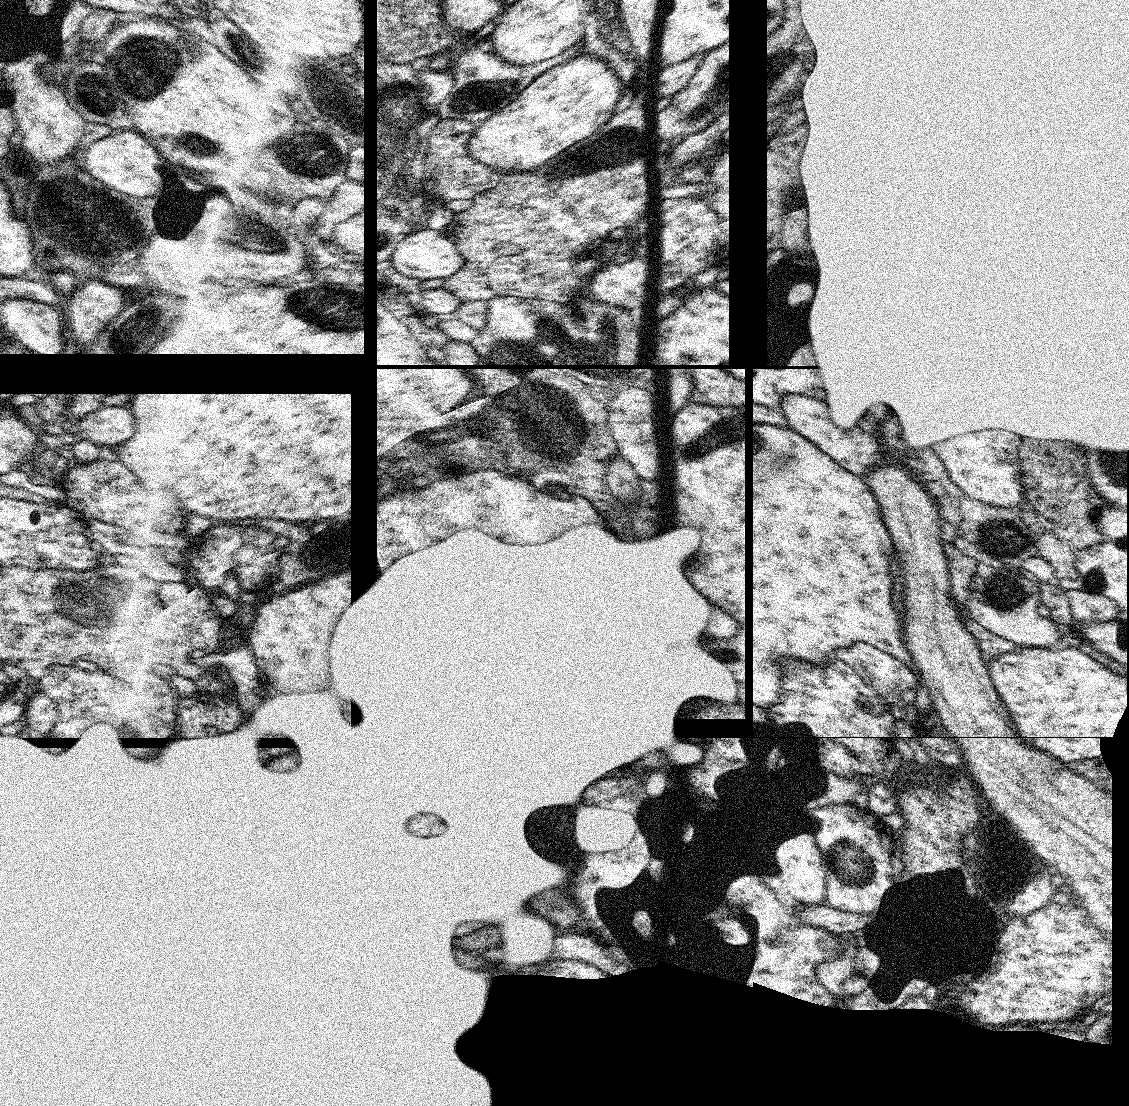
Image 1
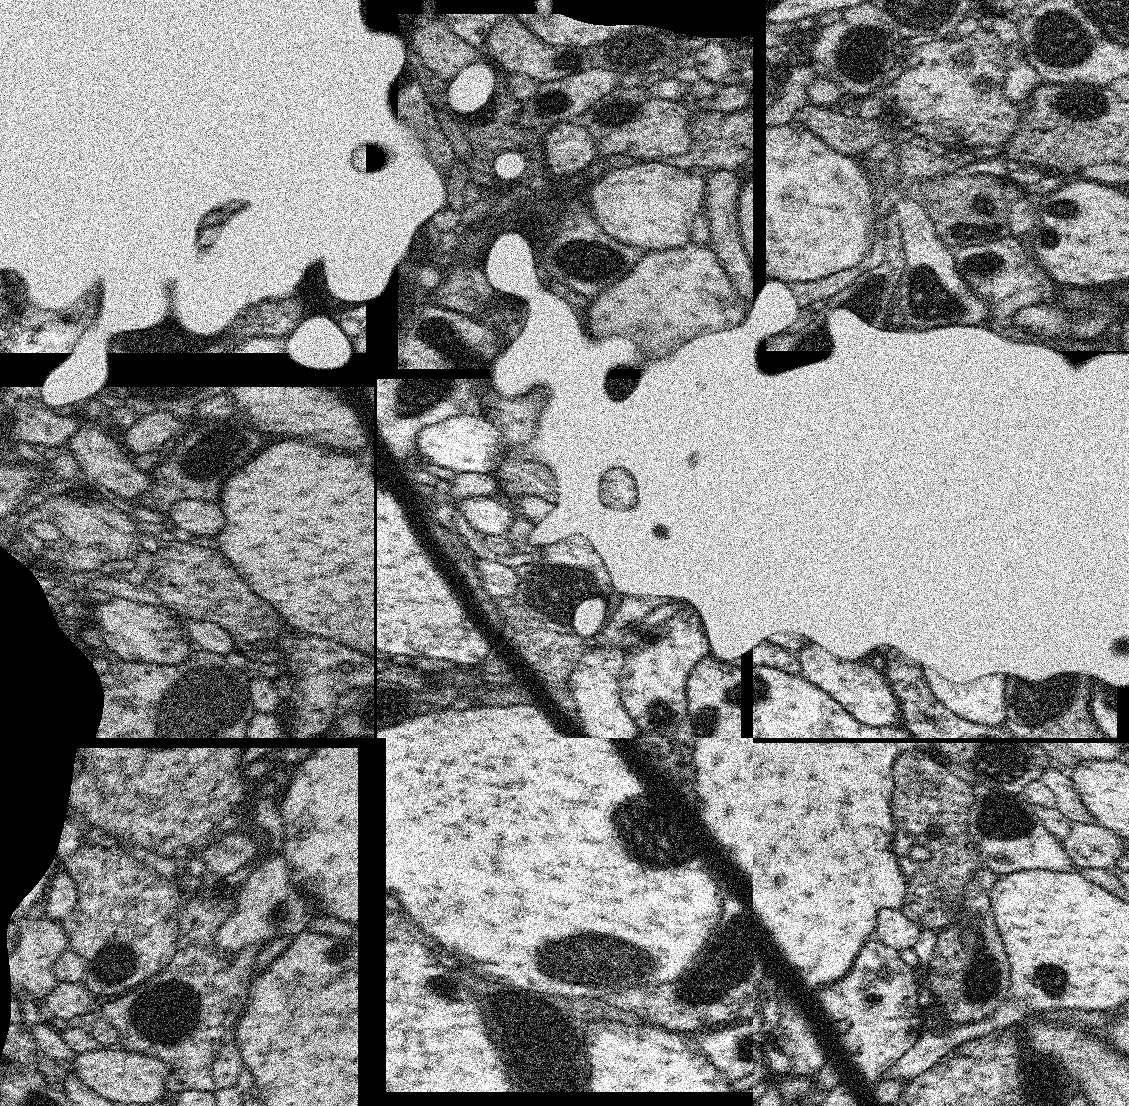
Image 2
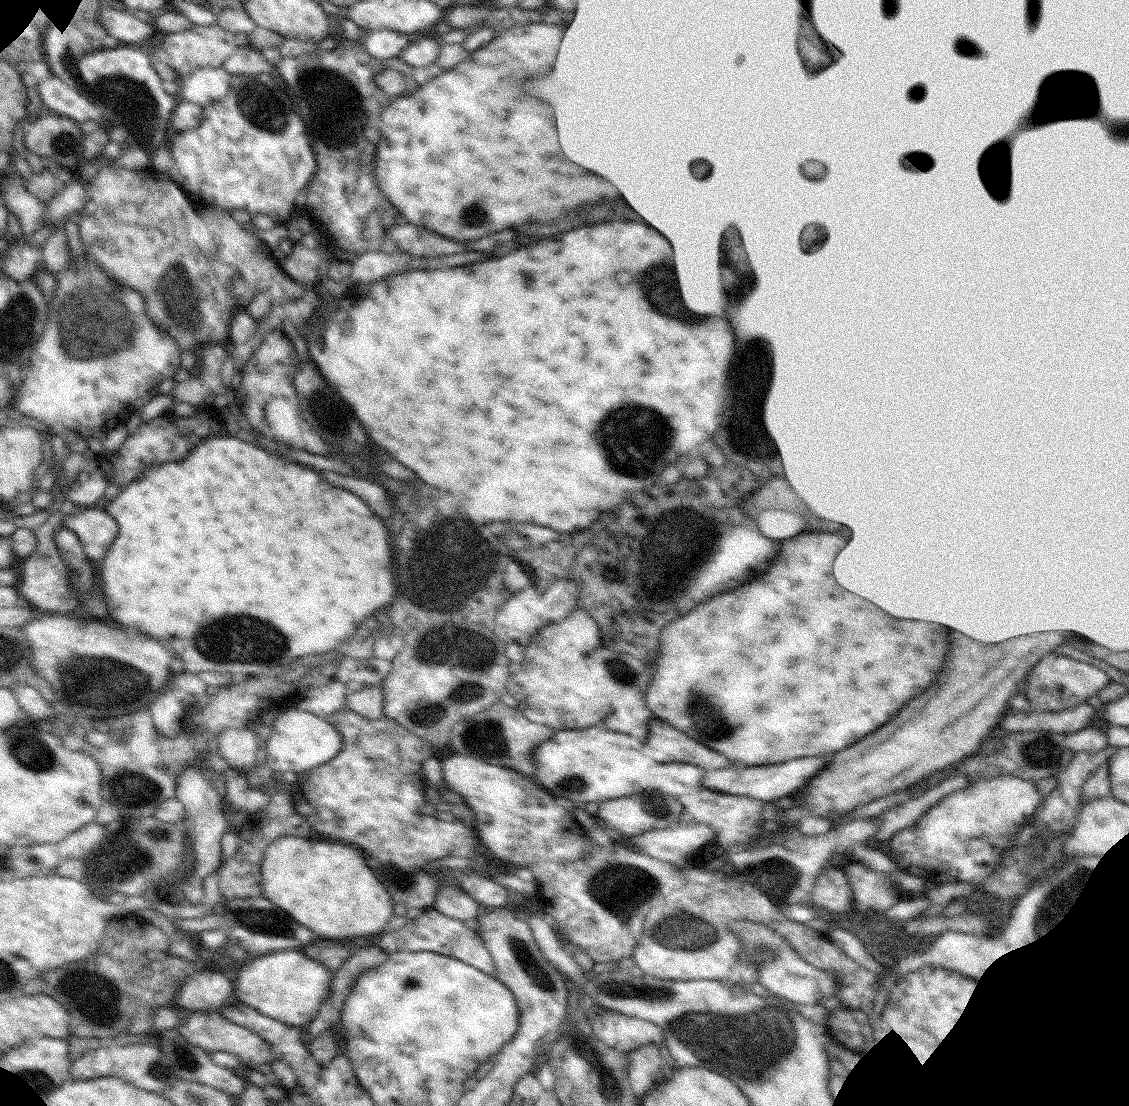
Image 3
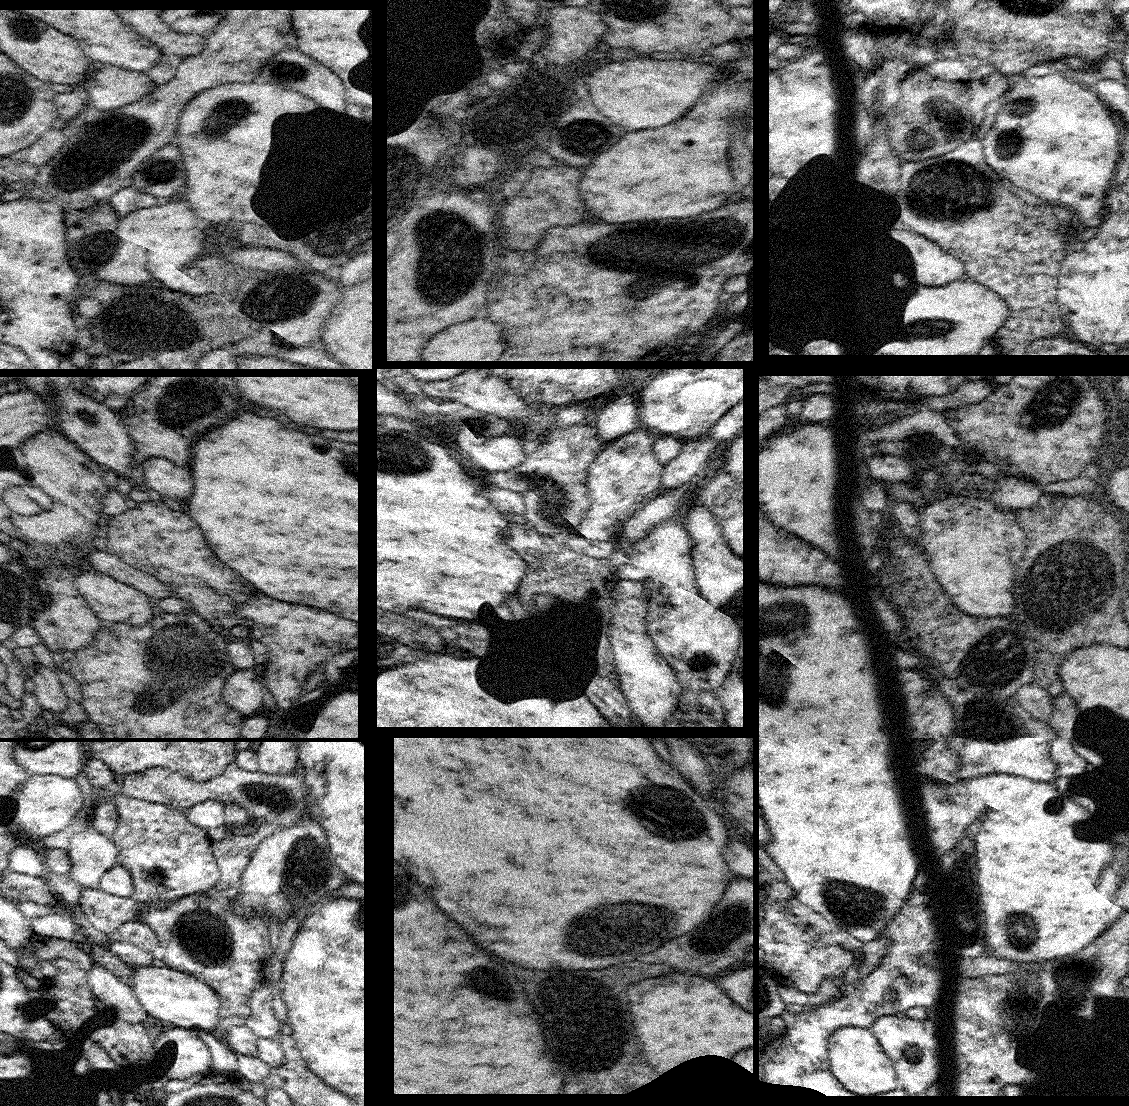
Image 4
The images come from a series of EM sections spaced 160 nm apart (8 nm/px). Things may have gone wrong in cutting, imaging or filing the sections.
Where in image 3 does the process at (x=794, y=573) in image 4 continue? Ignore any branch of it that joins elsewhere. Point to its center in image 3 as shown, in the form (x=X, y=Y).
(x=670, y=745)

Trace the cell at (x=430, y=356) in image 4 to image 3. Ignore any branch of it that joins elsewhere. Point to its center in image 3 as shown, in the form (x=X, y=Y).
(x=303, y=741)

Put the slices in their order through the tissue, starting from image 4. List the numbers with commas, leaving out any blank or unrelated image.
4, 2, 1, 3

